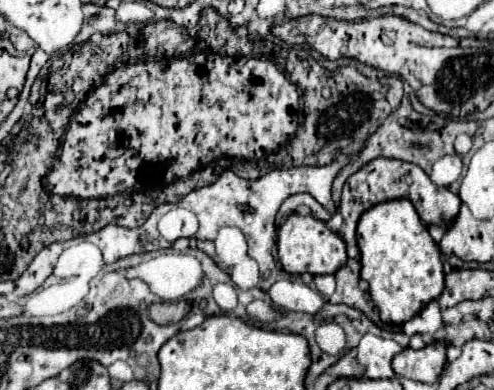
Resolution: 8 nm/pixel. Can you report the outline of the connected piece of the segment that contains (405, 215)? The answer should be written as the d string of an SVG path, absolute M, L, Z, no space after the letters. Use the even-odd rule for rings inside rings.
M407 198L379 202L365 210L357 224L357 244L361 252L361 278L369 282L371 300L385 324L407 322L443 292L445 274L439 246Z

